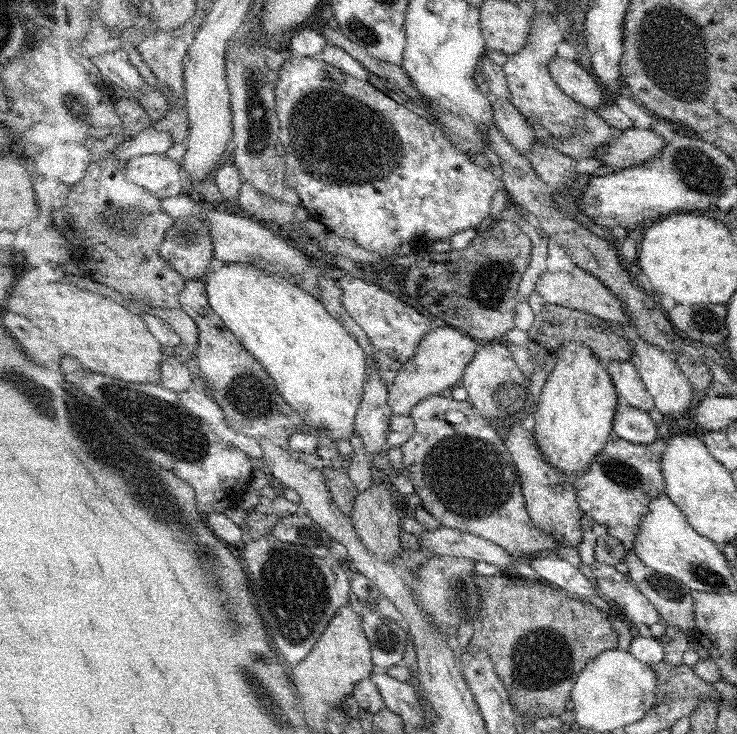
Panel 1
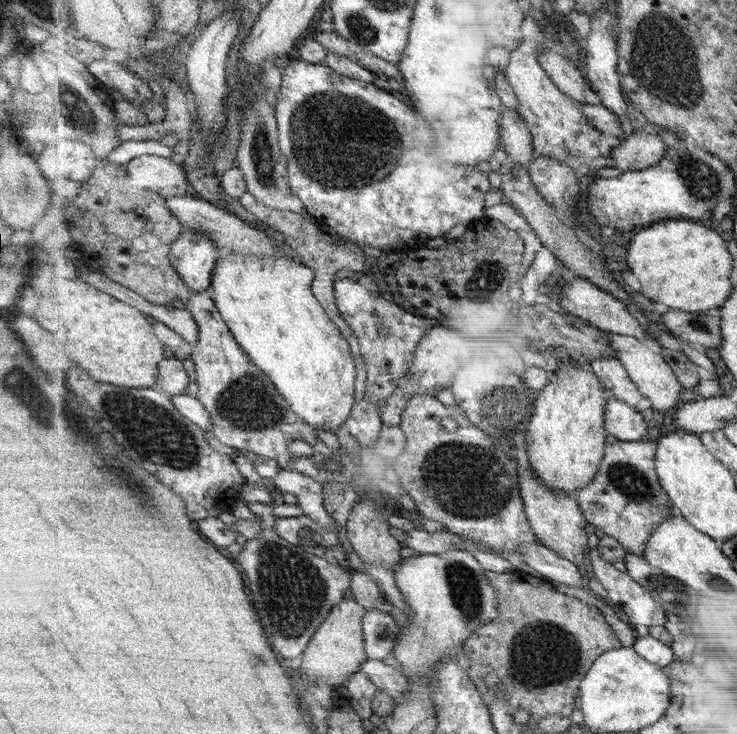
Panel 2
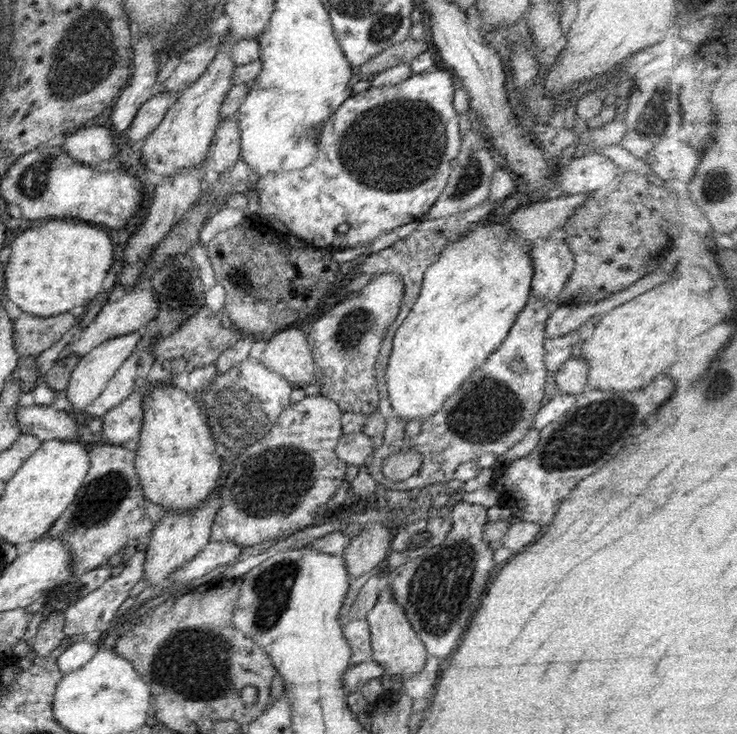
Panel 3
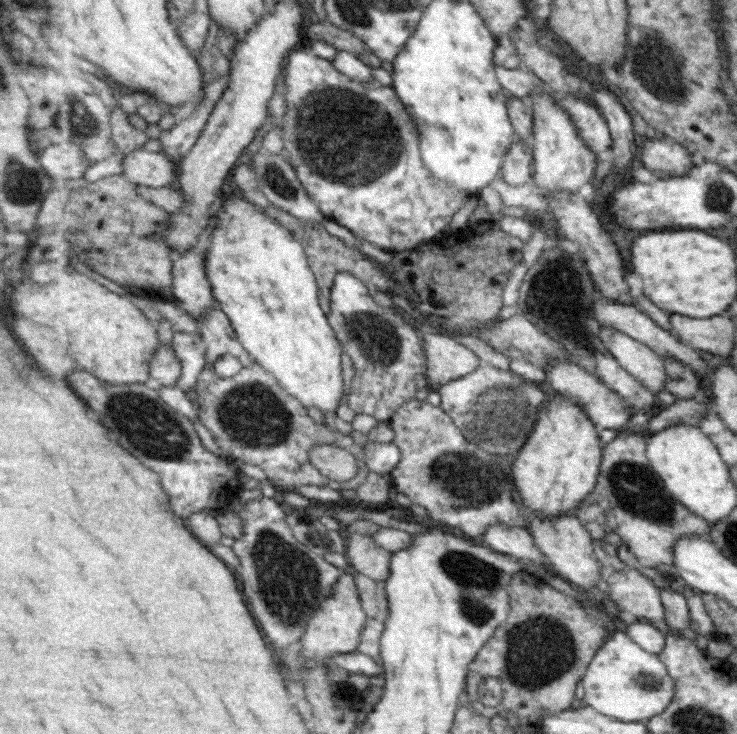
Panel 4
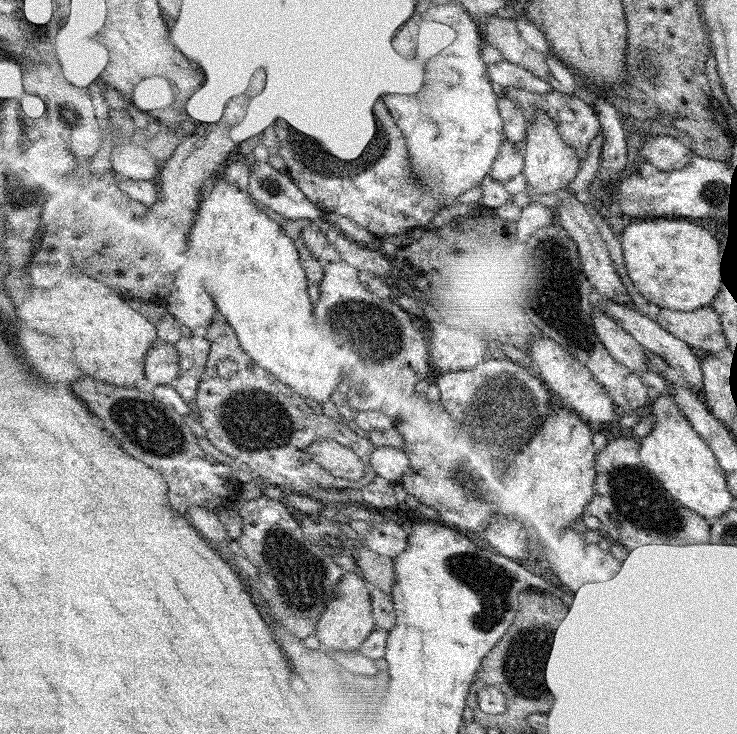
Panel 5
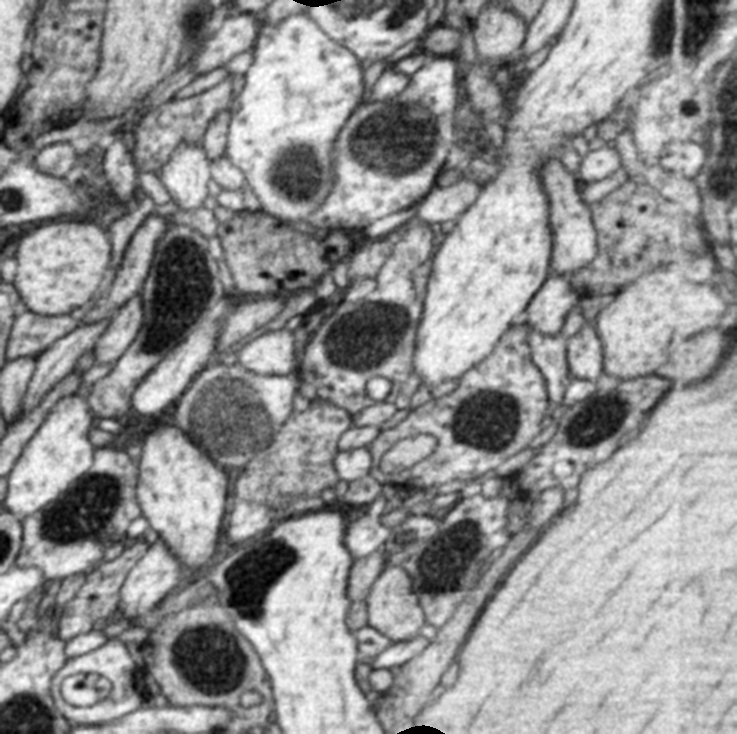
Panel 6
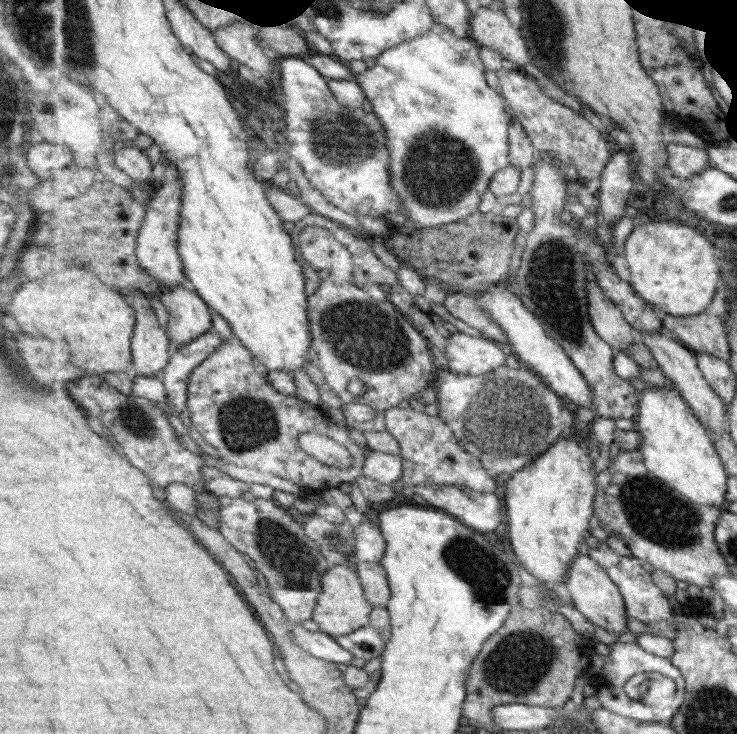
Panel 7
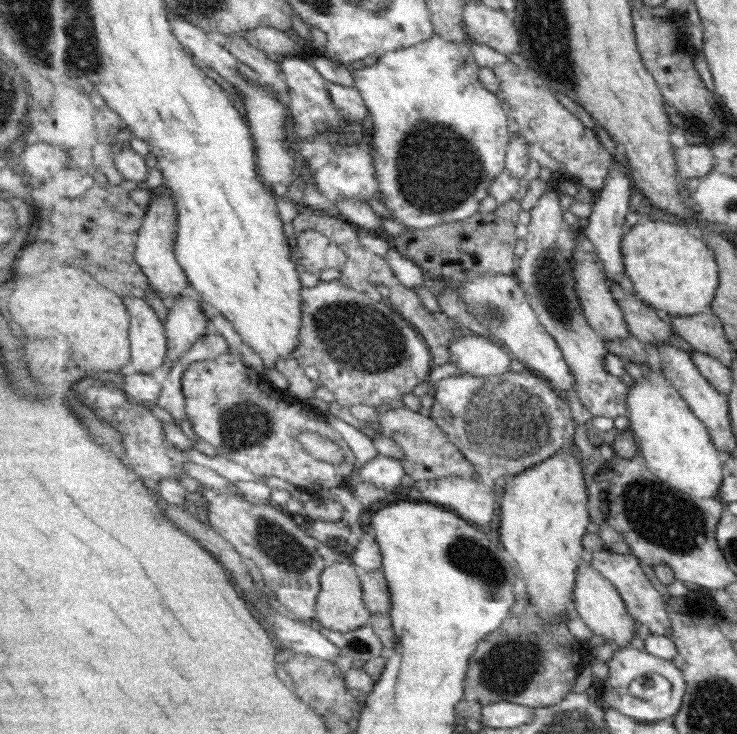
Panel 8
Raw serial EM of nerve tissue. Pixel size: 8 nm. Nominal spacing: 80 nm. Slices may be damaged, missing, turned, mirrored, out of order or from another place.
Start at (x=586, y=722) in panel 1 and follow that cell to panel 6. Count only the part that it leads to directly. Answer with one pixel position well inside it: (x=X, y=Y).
(x=112, y=661)

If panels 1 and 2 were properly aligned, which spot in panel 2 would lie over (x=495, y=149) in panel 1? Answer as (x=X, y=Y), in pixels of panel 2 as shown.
(x=493, y=147)

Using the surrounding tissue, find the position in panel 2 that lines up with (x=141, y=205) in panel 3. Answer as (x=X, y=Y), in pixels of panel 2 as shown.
(x=597, y=206)

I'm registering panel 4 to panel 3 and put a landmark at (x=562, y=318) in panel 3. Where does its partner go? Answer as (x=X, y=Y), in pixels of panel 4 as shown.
(x=182, y=316)

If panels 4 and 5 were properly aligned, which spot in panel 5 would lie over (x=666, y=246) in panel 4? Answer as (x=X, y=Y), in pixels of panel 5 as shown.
(x=654, y=235)

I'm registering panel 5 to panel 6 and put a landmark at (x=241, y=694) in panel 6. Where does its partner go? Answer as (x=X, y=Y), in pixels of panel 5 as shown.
(x=500, y=698)

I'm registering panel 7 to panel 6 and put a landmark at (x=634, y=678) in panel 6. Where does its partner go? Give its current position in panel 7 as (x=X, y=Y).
(x=102, y=678)

